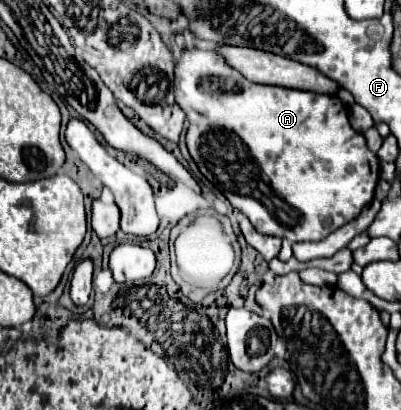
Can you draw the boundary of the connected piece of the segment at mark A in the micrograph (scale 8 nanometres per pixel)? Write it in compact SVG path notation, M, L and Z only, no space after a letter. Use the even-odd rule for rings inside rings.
M186 49L182 53L176 65L174 93L176 103L190 121L186 145L200 173L226 195L232 207L240 209L248 219L256 219L250 221L256 231L288 239L290 243L320 241L356 219L374 199L380 161L366 147L364 135L352 129L344 103L334 95L250 83L236 69L228 67L220 55L206 49ZM228 133L236 135L248 147L250 157L228 157ZM204 137L226 137L226 141L208 141Z

